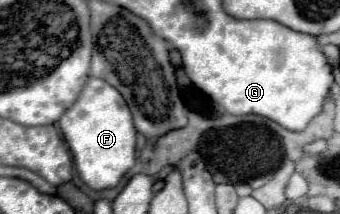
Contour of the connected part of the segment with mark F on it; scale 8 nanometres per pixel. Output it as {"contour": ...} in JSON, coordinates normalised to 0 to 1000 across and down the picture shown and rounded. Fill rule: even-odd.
{"contour":[[[259,364],[235,449],[171,561],[235,841],[271,888],[335,879],[400,748],[400,598],[365,458],[312,374]]]}

